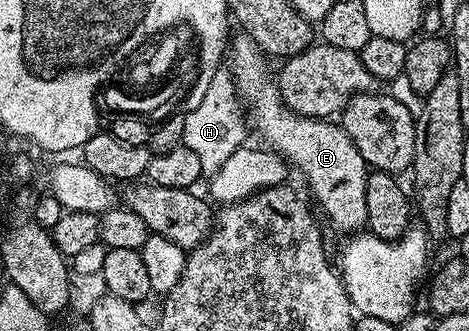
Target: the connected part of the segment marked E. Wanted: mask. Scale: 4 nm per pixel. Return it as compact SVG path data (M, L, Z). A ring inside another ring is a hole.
M248 37L234 38L231 43L232 72L242 88L249 87L253 100L247 103L247 115L251 127L261 134L266 148L282 157L294 159L305 174L305 183L317 198L325 215L341 231L357 233L367 221L367 177L370 168L363 161L359 149L347 137L347 133L336 122L329 119L312 119L290 110L272 82L265 83L265 71L257 64L259 48Z

